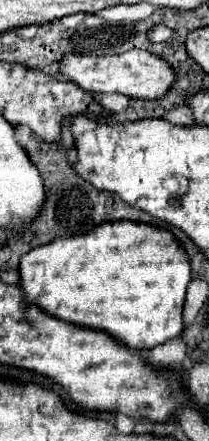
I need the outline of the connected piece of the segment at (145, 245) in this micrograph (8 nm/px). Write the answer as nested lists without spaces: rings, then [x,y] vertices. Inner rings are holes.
[[[130,221],[102,223],[84,235],[56,239],[24,253],[20,257],[18,273],[18,287],[22,289],[26,303],[36,305],[46,315],[66,323],[102,331],[112,339],[118,339],[118,343],[126,345],[128,349],[152,349],[168,339],[180,337],[184,331],[182,307],[186,287],[192,279],[190,263],[182,251],[182,245],[166,229]]]

